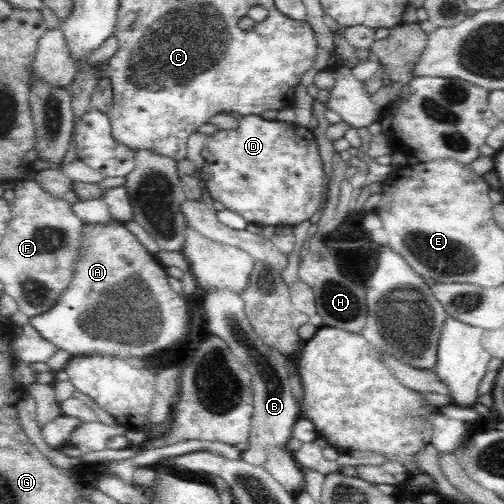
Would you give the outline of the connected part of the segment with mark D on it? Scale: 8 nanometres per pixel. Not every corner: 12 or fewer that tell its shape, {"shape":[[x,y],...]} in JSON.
{"shape":[[260,115],[207,136],[214,201],[269,233],[320,208],[314,133]]}

